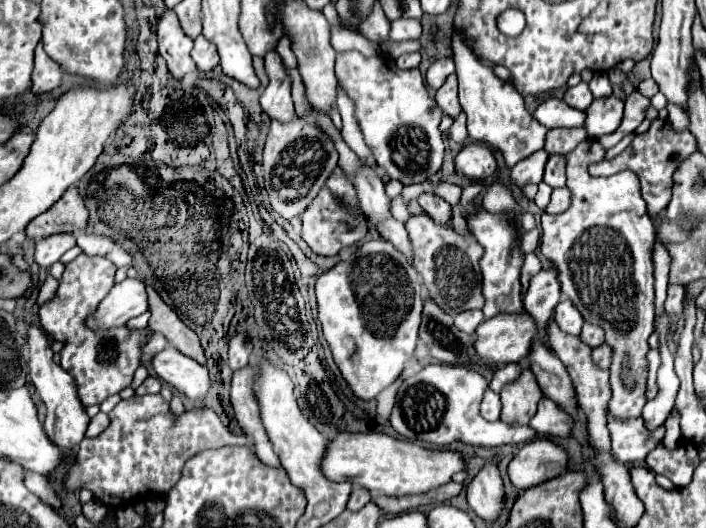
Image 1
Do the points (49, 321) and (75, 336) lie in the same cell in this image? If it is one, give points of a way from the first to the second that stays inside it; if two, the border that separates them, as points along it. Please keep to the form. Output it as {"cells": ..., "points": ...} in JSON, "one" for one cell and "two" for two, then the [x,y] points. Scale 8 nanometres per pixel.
{"cells":"one","points":[[55,327]]}

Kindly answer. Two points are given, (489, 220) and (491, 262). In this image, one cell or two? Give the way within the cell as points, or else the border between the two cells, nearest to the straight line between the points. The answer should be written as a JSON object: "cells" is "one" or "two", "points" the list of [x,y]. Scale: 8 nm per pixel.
{"cells":"one","points":[[496,253]]}

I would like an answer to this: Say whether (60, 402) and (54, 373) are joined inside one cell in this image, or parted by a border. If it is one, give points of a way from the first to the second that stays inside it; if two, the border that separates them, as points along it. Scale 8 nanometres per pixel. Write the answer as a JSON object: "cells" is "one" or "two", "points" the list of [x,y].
{"cells":"one","points":[[61,389]]}

